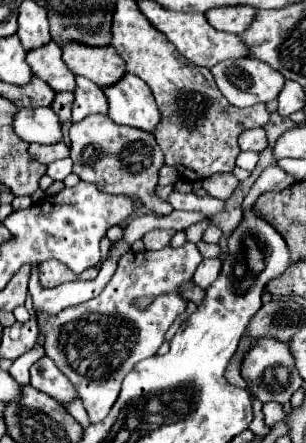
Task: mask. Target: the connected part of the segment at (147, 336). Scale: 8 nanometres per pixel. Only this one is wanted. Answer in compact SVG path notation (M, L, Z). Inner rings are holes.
M187 242L181 248L167 246L157 252L129 250L127 254L121 256L113 278L109 280L109 284L103 288L103 292L97 298L91 298L77 306L69 306L53 318L39 314L39 326L41 326L41 332L45 334L45 354L71 380L79 398L83 400L83 406L85 406L91 422L101 422L107 416L107 412L111 410L113 402L119 396L121 382L129 374L129 370L133 370L133 366L139 360L157 354L157 348L163 344L169 326L173 324L173 320L179 314L183 314L183 310L189 304L189 300L181 296L179 288L193 280L193 274L197 270L197 266L201 264L201 260L203 260L203 256L193 242ZM145 296L153 298L153 302L147 308L139 308L137 300L141 300Z

